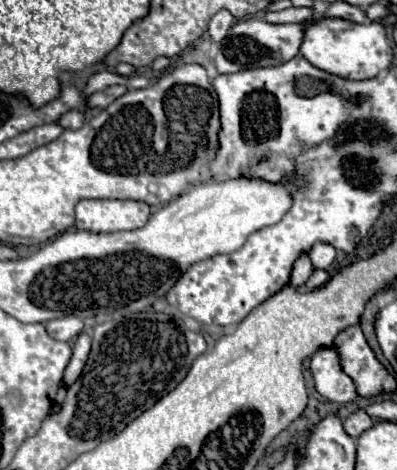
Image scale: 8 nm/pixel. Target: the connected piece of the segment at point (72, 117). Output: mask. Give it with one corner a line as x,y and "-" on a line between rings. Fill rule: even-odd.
69,112
69,116
61,116
61,120
59,120
59,124
61,124
61,126
71,128
71,130
81,128
81,124
83,124
83,122
85,122
85,120
83,120
83,116
77,116
77,112

